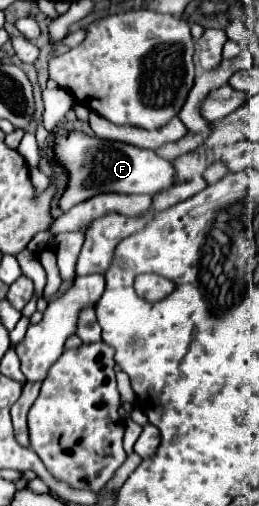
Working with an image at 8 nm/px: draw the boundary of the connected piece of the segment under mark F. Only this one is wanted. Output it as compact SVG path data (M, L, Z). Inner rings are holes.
M68 132L54 140L56 162L68 172L68 184L62 192L58 206L68 212L74 204L80 204L96 194L118 192L118 194L156 194L174 184L174 168L168 160L162 160L152 150L144 150L132 144L98 140L84 132Z

